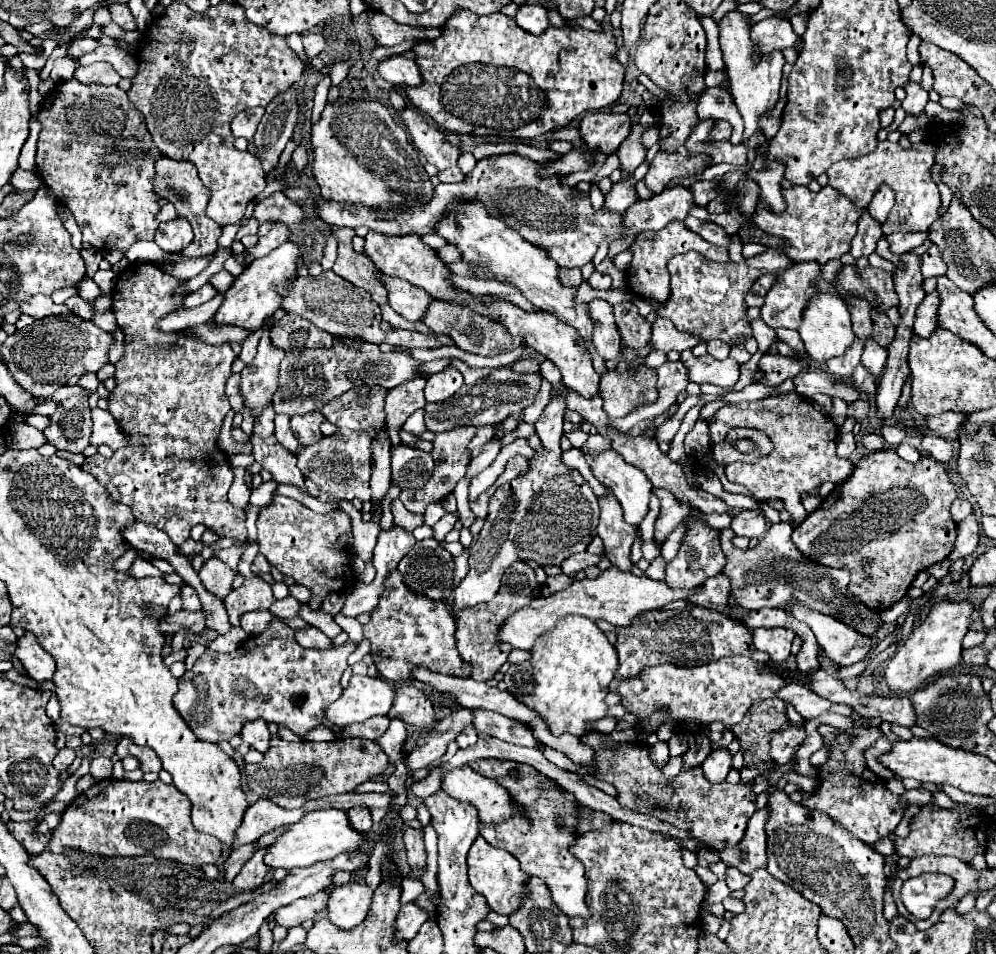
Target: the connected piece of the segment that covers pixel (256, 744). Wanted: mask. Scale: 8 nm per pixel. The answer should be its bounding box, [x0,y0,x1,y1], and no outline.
[241,719,271,753]

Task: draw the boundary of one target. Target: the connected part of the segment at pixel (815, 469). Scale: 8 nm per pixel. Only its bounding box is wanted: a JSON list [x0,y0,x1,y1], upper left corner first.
[709,393,853,517]

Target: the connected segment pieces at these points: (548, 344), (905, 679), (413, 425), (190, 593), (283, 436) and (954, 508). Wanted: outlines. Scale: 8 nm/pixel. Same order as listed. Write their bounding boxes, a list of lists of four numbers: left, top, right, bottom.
[[465,299,599,399],[885,601,979,691],[403,408,426,435],[181,585,201,611],[275,415,299,453],[951,498,973,523]]

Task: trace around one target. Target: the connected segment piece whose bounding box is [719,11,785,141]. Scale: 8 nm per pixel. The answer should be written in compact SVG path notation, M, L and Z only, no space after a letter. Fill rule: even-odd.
M731 11L721 23L719 23L719 31L721 31L721 51L723 51L723 59L727 65L727 75L731 81L731 91L733 91L733 99L735 105L745 121L745 131L743 131L743 139L747 141L757 129L759 129L759 119L763 113L767 113L769 109L773 109L773 105L779 101L779 87L781 87L781 75L783 75L783 53L781 51L771 51L763 57L759 57L759 63L753 65L753 47L749 41L749 17L739 13L739 11Z

